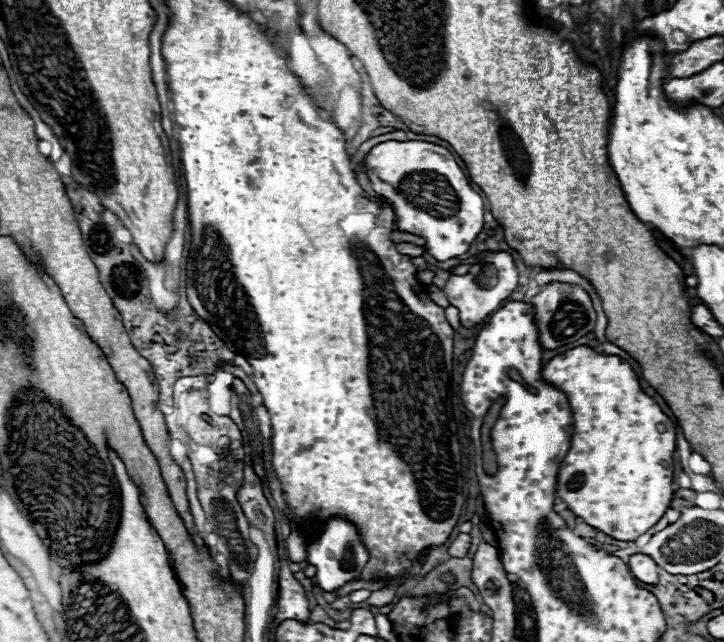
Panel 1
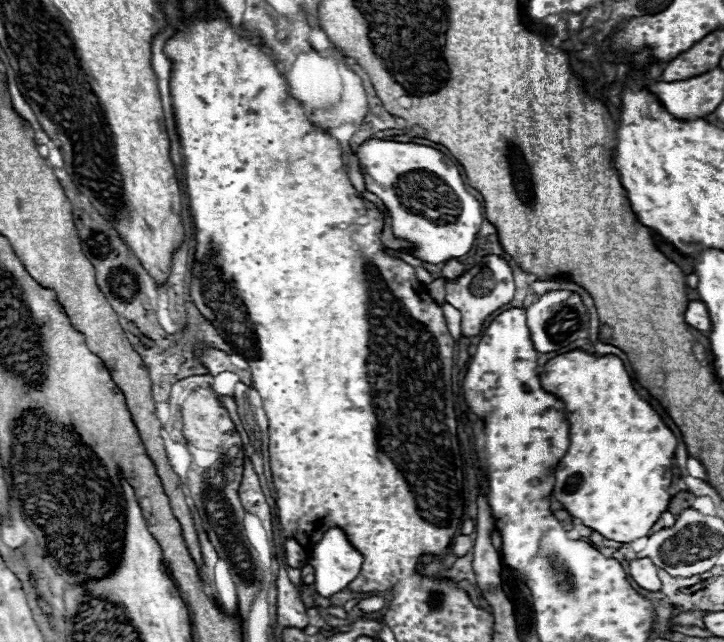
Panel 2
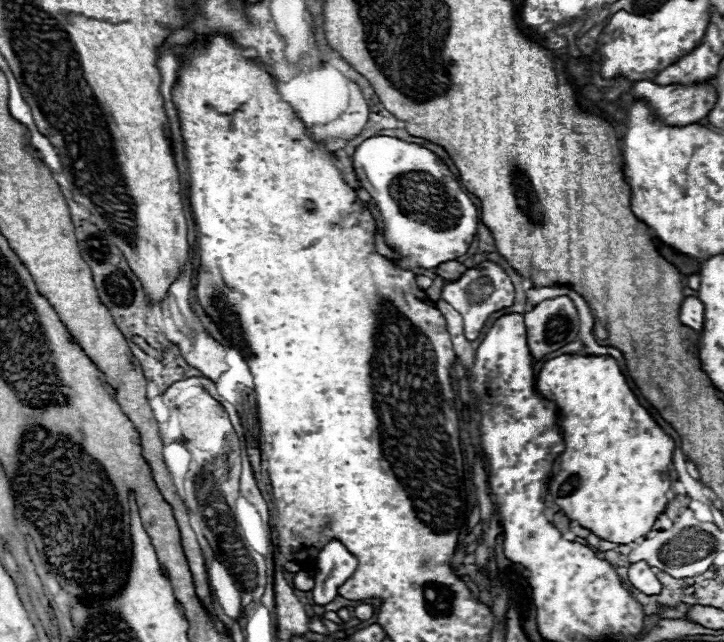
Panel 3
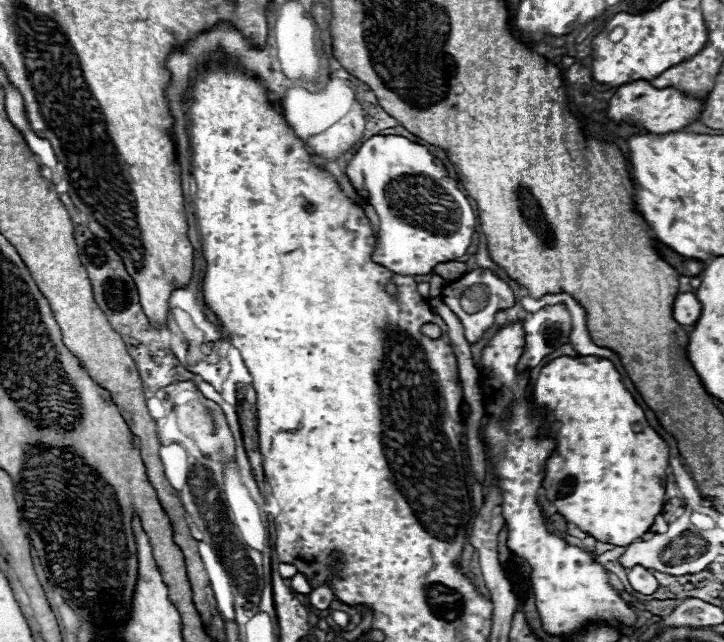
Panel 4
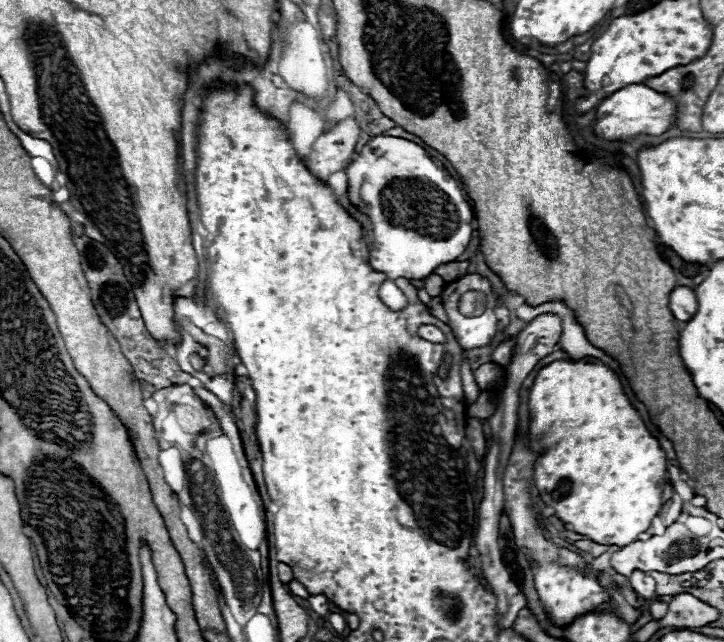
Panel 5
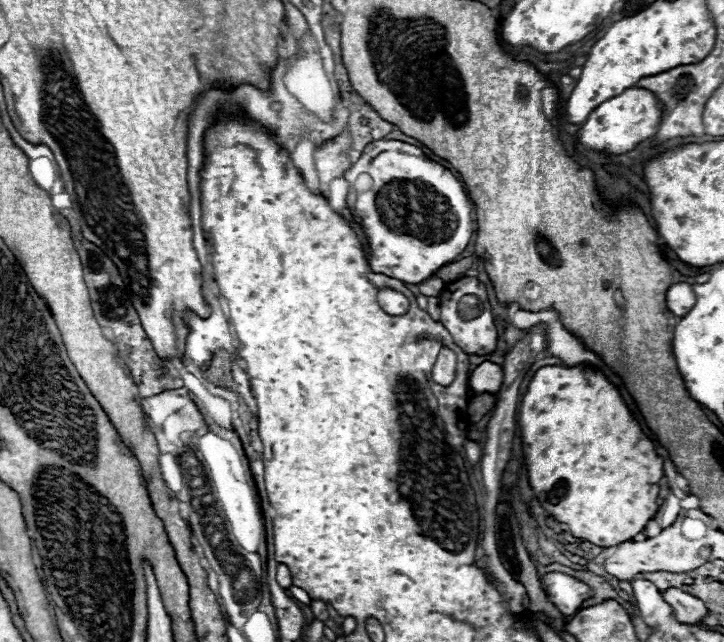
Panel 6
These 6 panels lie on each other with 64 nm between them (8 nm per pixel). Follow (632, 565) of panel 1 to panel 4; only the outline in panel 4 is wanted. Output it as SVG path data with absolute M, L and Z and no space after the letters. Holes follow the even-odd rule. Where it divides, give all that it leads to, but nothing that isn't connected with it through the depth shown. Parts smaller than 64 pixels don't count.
M634 566L632 570L628 570L628 580L630 580L632 588L640 594L654 594L658 588L658 582L656 582L652 570L646 570L642 566Z

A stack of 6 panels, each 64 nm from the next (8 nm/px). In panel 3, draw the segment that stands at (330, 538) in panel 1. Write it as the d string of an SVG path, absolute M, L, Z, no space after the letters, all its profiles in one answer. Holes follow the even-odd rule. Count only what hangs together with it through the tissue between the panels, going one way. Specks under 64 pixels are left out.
M328 542L318 556L318 566L314 574L316 584L312 590L314 602L320 606L332 602L338 594L338 586L350 578L356 564L356 558L340 542Z

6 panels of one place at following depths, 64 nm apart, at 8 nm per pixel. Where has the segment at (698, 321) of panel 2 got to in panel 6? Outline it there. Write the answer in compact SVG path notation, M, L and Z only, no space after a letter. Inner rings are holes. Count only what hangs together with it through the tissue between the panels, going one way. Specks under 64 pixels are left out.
M674 282L666 290L666 306L672 314L684 316L694 306L694 292L692 286L686 282Z

